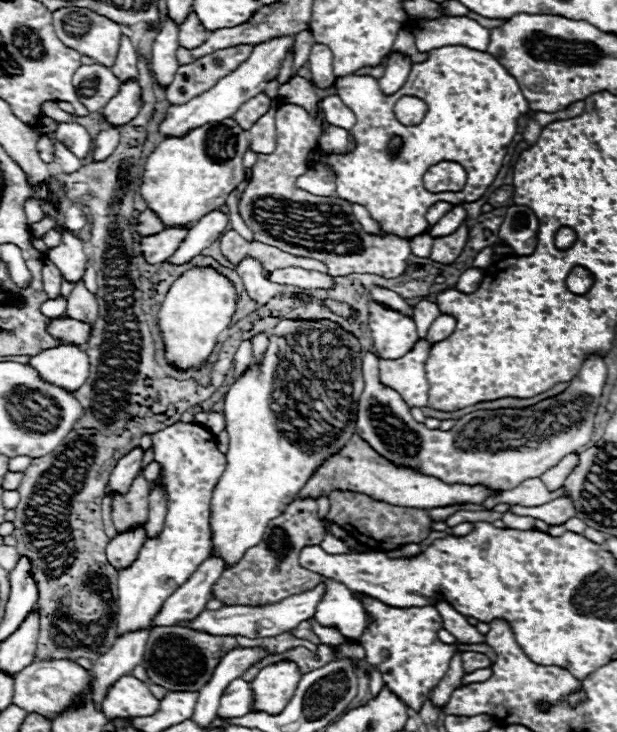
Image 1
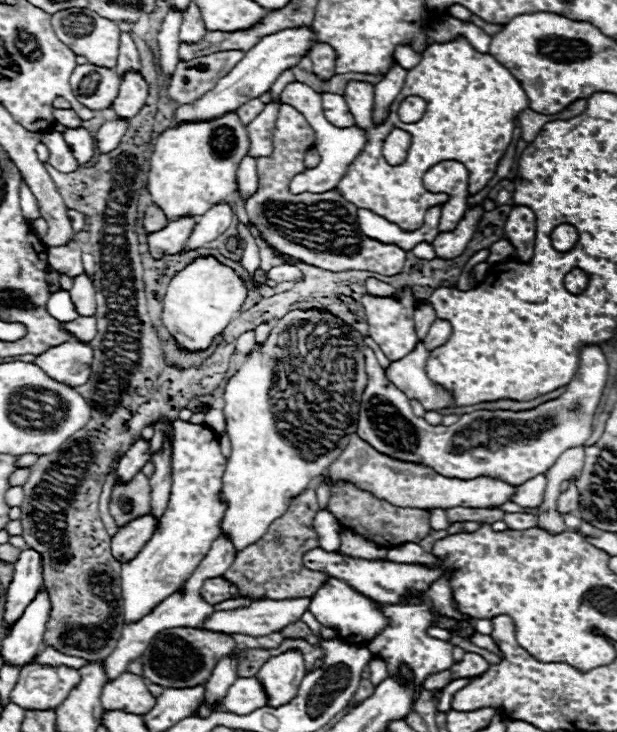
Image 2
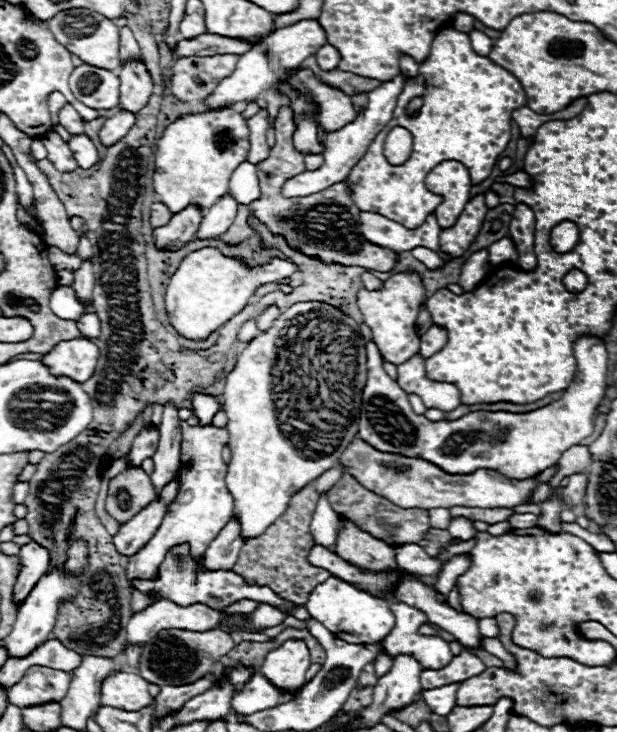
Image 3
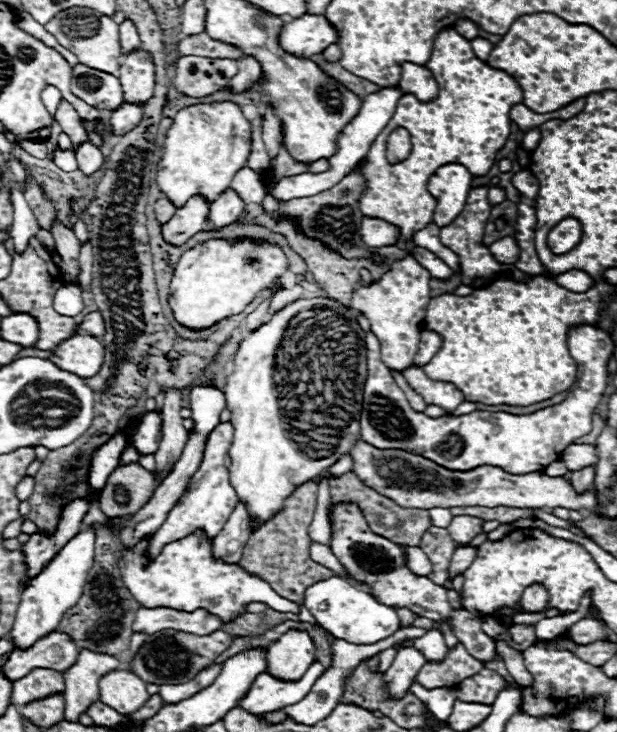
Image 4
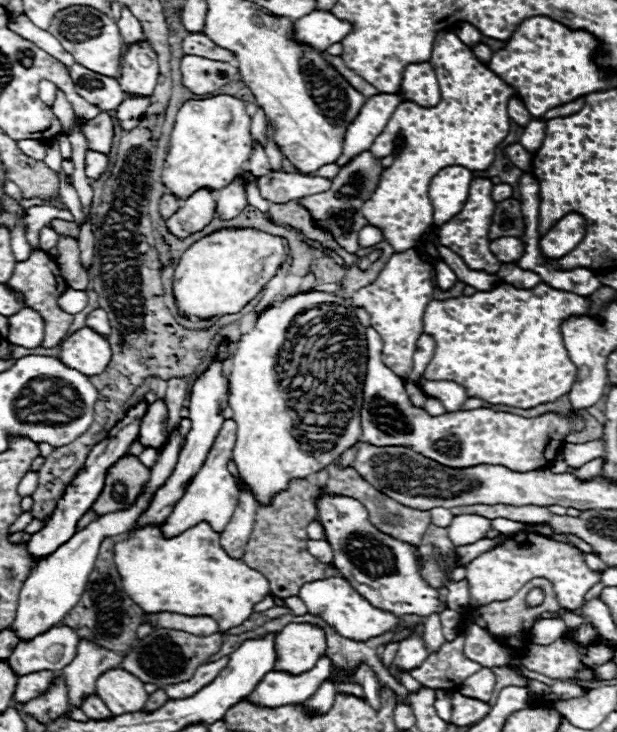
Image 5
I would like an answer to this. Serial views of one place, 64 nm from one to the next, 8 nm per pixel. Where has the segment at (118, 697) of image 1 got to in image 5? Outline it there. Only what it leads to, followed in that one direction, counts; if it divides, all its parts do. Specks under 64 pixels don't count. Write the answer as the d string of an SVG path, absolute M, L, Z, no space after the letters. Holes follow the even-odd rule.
M122 668L108 670L100 676L96 680L96 694L108 706L108 710L112 710L114 716L138 712L148 700L144 682Z

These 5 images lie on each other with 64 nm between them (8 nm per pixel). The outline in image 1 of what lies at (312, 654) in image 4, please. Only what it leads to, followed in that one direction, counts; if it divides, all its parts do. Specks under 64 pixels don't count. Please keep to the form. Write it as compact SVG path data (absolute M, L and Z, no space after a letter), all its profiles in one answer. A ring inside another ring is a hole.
M280 660L276 664L264 666L258 676L252 680L254 688L254 712L264 710L268 714L280 714L284 706L292 700L294 690L300 682L302 674L296 662Z

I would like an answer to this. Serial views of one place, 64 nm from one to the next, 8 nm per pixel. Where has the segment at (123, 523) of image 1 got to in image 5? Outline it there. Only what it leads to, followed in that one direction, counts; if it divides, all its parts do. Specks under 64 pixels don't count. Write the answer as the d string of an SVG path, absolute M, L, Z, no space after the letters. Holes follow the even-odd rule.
M126 454L112 466L112 470L108 470L104 490L92 504L92 510L102 516L106 512L128 508L140 494L142 484L148 482L148 476L150 470L138 460L138 456Z

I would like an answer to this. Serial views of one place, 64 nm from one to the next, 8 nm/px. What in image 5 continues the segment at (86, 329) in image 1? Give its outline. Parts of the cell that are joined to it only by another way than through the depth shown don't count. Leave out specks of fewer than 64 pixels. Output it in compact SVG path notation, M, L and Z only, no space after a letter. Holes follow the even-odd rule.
M102 308L90 312L90 316L86 318L86 326L94 328L96 332L100 332L100 334L104 334L104 336L108 336L108 334L112 332L112 328L110 328L110 320L108 320L108 314L106 314Z

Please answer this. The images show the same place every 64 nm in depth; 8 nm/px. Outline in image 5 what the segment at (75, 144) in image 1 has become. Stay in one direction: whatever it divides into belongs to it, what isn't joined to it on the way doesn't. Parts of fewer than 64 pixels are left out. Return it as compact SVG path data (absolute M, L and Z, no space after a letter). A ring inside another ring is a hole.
M86 152L86 176L92 180L98 180L106 170L108 170L108 156L100 154L100 152Z

